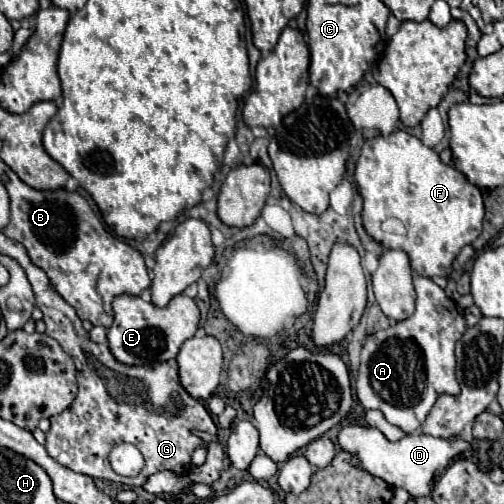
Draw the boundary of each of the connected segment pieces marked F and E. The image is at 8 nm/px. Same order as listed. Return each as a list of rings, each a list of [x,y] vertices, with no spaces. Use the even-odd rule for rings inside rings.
[[[397,129],[391,135],[377,135],[371,141],[365,141],[361,157],[355,167],[355,181],[363,197],[363,227],[365,231],[383,243],[387,249],[403,249],[411,259],[411,267],[417,273],[427,277],[449,277],[451,263],[465,245],[471,245],[483,225],[483,199],[481,191],[469,183],[455,167],[445,165],[439,155],[421,143],[421,139]],[[397,219],[403,229],[389,231],[383,227],[385,221]]]
[[[121,295],[113,301],[115,321],[107,331],[111,353],[117,361],[125,365],[149,365],[159,361],[175,359],[183,341],[195,335],[199,329],[199,307],[195,299],[187,295],[177,295],[169,301],[167,307],[157,307],[151,301],[143,301],[141,297]]]

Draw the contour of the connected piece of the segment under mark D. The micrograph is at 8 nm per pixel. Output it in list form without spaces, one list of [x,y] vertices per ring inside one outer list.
[[[345,423],[337,435],[337,445],[351,455],[351,463],[355,467],[361,467],[373,477],[381,477],[391,487],[407,489],[413,497],[431,495],[435,477],[441,471],[445,471],[455,457],[459,457],[463,451],[471,447],[471,443],[463,437],[441,439],[441,437],[431,437],[425,433],[411,433],[393,443],[379,429],[361,425],[361,423]]]

